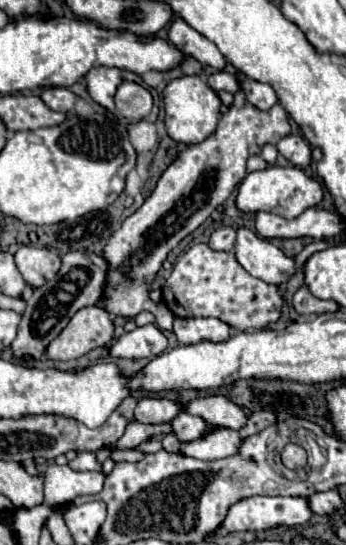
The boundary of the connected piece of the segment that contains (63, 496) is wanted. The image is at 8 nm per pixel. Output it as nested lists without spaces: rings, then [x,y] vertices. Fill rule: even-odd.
[[[48,465],[44,481],[44,503],[52,509],[68,505],[78,495],[96,495],[104,487],[102,471],[74,471],[68,465]]]

